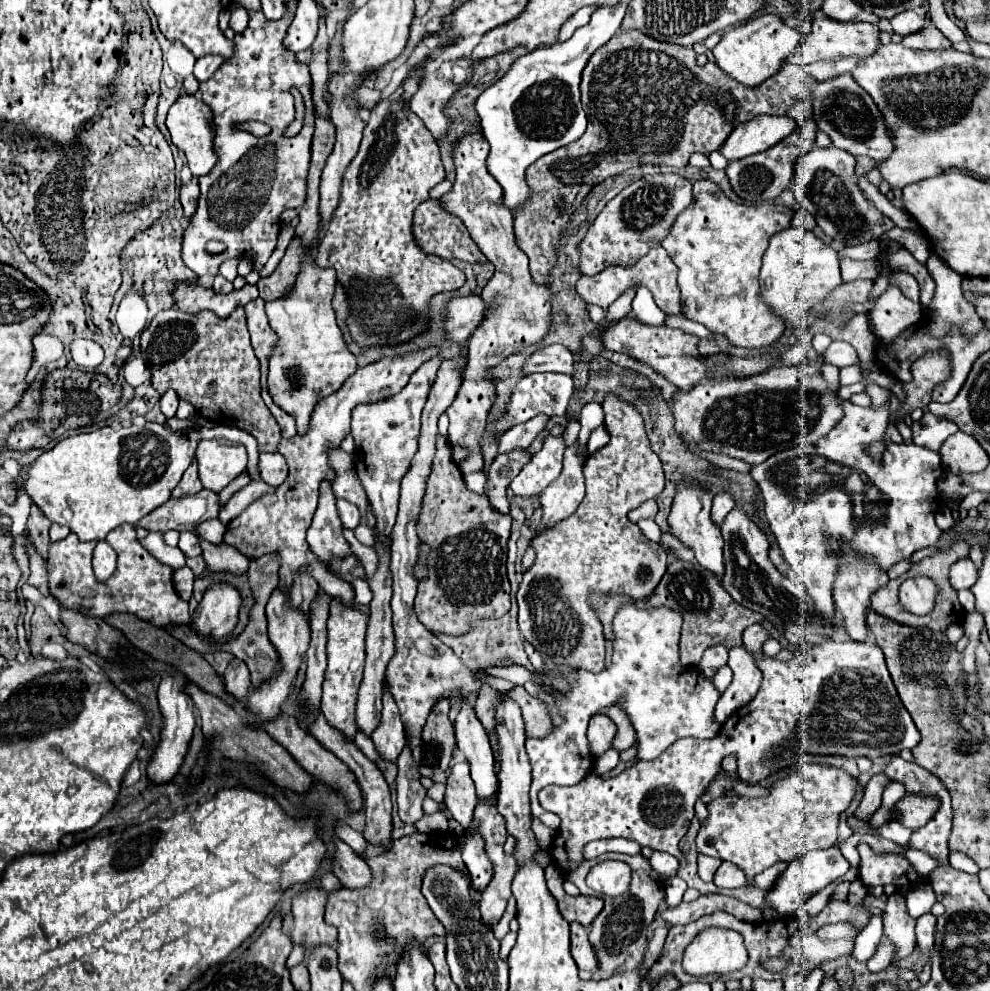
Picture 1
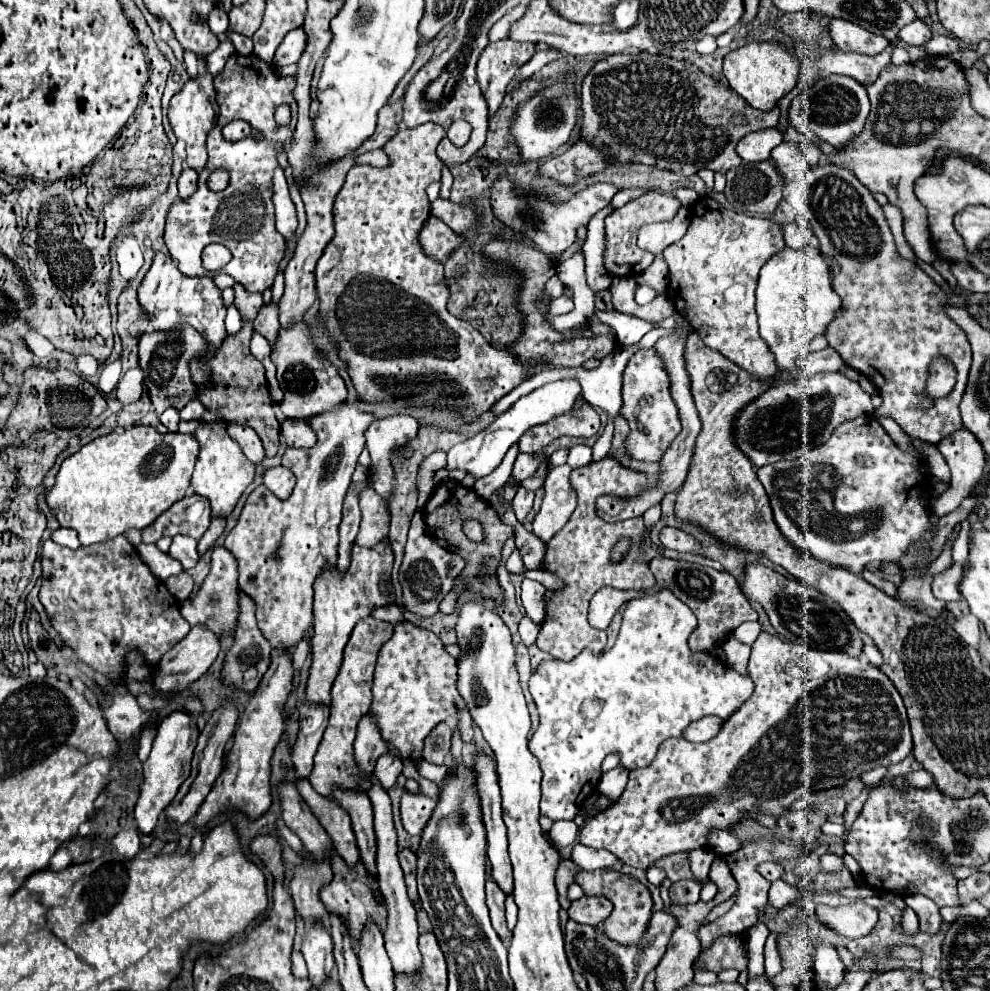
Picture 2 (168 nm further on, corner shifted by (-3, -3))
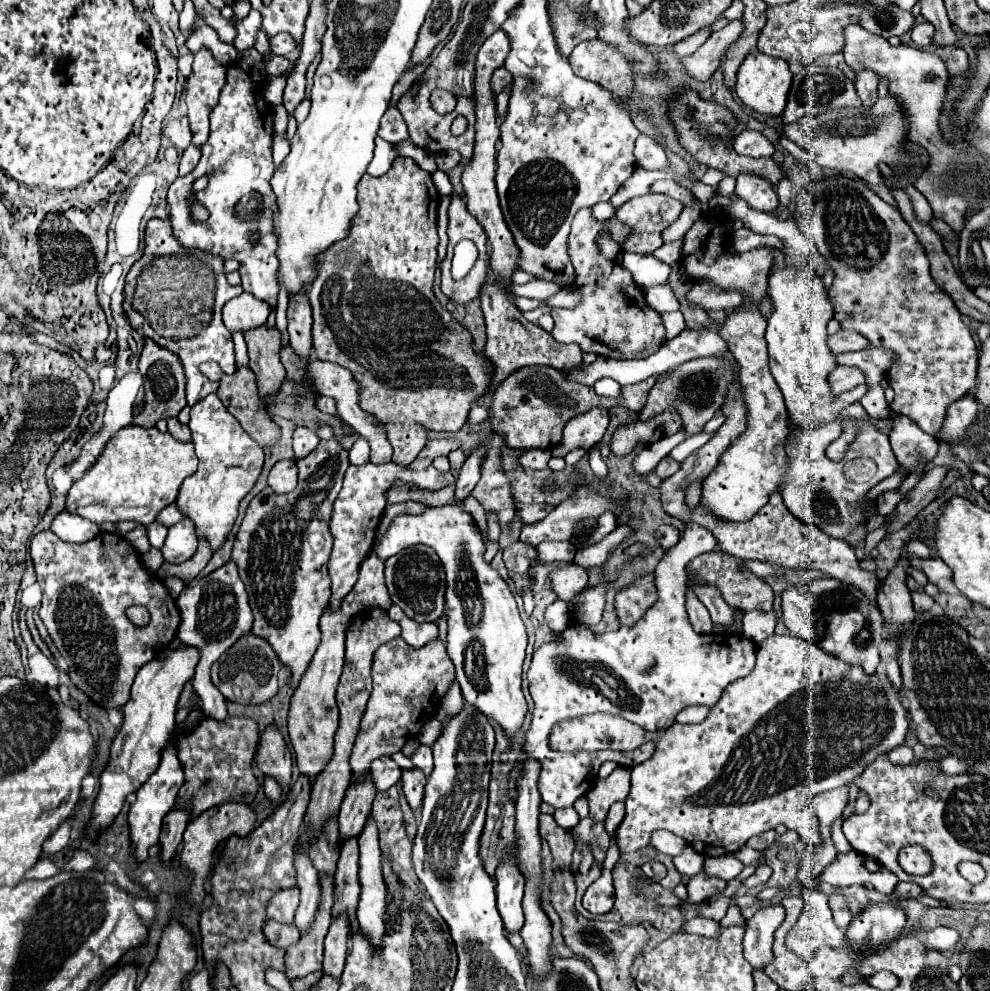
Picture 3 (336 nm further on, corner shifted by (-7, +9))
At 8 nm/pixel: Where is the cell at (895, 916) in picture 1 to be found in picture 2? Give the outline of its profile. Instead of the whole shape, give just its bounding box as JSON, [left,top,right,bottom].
[902,908,918,934]

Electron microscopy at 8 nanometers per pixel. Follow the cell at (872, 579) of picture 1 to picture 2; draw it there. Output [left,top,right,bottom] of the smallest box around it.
[864,640,882,666]

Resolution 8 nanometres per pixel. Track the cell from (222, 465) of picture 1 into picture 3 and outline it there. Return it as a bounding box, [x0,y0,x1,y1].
[178,394,264,550]

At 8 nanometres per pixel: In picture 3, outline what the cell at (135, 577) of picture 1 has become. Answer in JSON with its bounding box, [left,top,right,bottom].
[30,530,180,710]

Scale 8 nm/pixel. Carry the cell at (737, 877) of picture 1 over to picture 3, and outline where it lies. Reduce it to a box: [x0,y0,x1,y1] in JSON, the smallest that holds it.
[686,872,726,904]

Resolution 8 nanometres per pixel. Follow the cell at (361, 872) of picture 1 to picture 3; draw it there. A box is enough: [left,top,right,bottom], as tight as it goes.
[258,728,292,786]

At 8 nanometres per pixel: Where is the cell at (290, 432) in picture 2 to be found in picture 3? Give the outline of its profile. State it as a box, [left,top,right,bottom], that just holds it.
[294,426,320,458]

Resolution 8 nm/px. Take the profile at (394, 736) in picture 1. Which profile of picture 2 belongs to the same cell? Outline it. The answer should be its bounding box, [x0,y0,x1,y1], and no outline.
[374,754,402,790]

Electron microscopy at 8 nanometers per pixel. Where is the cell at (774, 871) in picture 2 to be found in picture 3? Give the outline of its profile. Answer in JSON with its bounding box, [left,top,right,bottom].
[734,846,766,866]

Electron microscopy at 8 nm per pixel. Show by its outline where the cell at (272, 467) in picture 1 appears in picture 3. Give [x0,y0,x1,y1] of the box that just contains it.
[268,460,298,494]

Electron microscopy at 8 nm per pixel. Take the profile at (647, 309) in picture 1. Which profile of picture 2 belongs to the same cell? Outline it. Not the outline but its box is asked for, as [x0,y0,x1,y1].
[634,284,662,304]

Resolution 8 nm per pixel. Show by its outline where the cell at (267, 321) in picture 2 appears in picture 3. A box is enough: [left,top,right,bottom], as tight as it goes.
[246,324,284,402]

